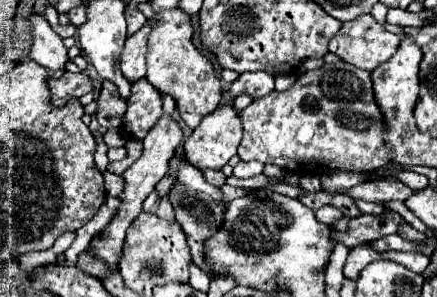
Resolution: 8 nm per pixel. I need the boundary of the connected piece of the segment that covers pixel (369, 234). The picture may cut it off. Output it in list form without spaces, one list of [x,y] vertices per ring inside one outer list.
[[[386,209],[384,215],[358,215],[354,219],[350,219],[350,227],[348,231],[334,235],[332,233],[332,241],[344,241],[348,247],[356,247],[360,243],[368,243],[374,239],[380,239],[384,235],[392,235],[398,233],[402,225],[408,225],[408,221],[392,211]]]

